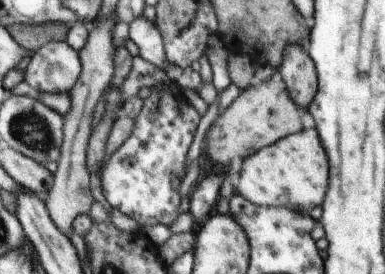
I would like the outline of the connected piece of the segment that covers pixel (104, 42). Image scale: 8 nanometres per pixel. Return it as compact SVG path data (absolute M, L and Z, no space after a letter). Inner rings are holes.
M116 16L110 20L100 20L92 24L89 29L88 40L82 50L78 52L81 62L80 78L69 93L70 110L64 114L63 142L58 160L58 170L53 175L52 188L43 197L46 209L52 222L64 236L72 232L74 220L89 212L90 206L94 204L94 196L90 192L90 172L86 168L86 152L92 130L92 118L94 108L105 92L114 76L114 26L118 23Z

